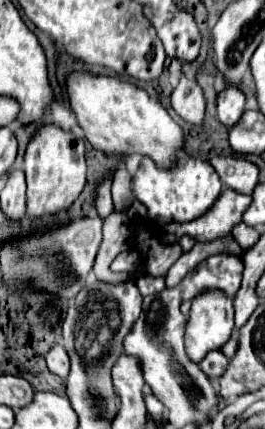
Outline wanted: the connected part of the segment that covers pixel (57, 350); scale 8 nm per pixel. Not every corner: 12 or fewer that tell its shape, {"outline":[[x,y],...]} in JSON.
{"outline":[[61,343],[45,355],[51,373],[67,379],[69,355]]}

